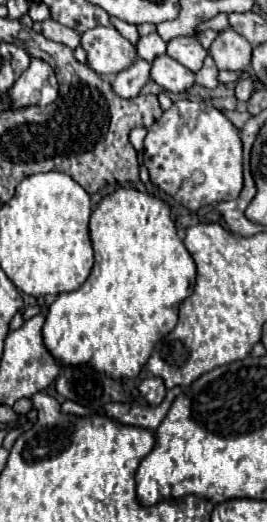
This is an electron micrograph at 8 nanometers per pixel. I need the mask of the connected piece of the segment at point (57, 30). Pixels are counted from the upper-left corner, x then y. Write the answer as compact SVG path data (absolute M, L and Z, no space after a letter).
M51 18L45 20L45 22L35 22L32 28L35 32L43 34L45 38L53 40L53 42L61 42L61 44L69 46L71 50L75 50L79 46L79 38L81 36L75 30L59 24L59 22L51 20Z

